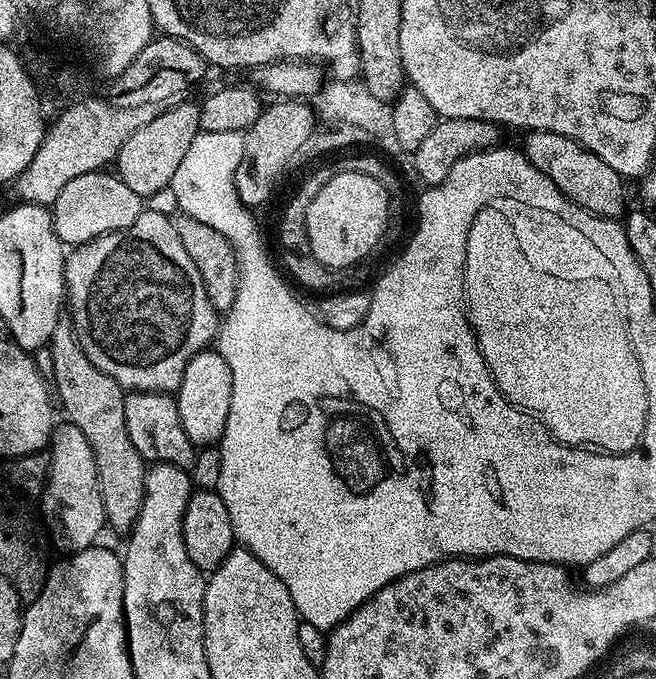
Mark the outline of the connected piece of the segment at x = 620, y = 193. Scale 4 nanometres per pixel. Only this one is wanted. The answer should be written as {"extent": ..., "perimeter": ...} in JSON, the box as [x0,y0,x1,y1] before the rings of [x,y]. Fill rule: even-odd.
{"extent":[522,131,625,218],"perimeter":[[[525,131],[523,136],[522,151],[530,166],[538,166],[538,170],[542,170],[542,174],[546,174],[546,178],[550,178],[550,182],[554,182],[558,190],[562,190],[567,200],[571,200],[579,208],[593,212],[596,216],[616,218],[625,211],[625,181],[617,172],[610,170],[610,166],[606,166],[606,162],[602,162],[598,154],[574,142],[574,138],[566,138],[566,134]]]}

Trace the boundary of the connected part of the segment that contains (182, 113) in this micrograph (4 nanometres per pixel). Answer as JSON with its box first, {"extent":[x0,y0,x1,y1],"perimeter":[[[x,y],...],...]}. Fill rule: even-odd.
{"extent":[114,102,200,198],"perimeter":[[[181,102],[167,108],[158,114],[158,118],[154,118],[154,122],[146,122],[146,126],[134,130],[134,134],[122,142],[122,150],[114,161],[114,168],[120,180],[140,197],[149,198],[171,185],[174,170],[178,170],[178,162],[186,158],[190,142],[200,135],[200,104],[188,103]]]}

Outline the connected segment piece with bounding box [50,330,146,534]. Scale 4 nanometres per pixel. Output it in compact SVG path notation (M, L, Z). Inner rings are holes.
M56 331L50 341L50 349L52 348L52 376L50 372L50 380L54 385L59 407L61 404L65 414L68 415L65 417L86 434L86 440L90 442L90 446L94 450L107 527L113 528L114 531L121 532L121 534L127 534L138 522L138 514L142 508L146 461L142 454L138 454L138 449L135 448L134 442L130 440L130 433L126 430L126 406L124 405L126 392L125 389L121 388L120 383L114 378L110 378L110 374L98 370L98 366L94 366L94 362L90 362L90 358L82 350L80 341L71 331L64 331Z

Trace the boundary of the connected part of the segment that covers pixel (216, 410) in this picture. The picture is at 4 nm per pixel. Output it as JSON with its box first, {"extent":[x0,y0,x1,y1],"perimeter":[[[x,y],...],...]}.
{"extent":[175,350,232,446],"perimeter":[[[205,350],[194,354],[182,374],[182,382],[175,393],[178,418],[182,418],[182,430],[186,430],[192,443],[197,446],[212,446],[226,430],[226,418],[230,414],[232,375],[226,358],[219,350]]]}

